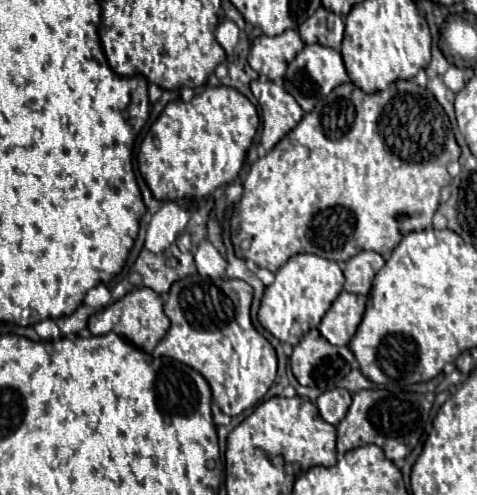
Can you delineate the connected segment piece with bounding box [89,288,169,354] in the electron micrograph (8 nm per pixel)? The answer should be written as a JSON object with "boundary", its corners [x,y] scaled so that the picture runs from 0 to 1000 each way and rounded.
{"boundary":[[[283,582],[270,594],[262,594],[258,602],[249,602],[245,610],[237,610],[233,618],[199,630],[187,642],[187,667],[191,675],[224,675],[224,671],[241,671],[249,679],[258,679],[262,687],[270,687],[275,695],[283,695],[287,703],[296,703],[300,711],[317,715],[321,703],[333,695],[333,687],[346,679],[354,663],[354,651],[346,659],[346,630],[342,630],[342,606],[329,590],[321,590],[317,582]]]}

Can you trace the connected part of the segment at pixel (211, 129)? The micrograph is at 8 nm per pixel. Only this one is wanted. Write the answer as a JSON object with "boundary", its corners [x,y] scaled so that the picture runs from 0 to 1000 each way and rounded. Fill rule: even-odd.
{"boundary":[[[430,174],[430,182],[409,190],[396,206],[384,202],[354,206],[338,226],[338,234],[317,251],[287,311],[291,347],[304,360],[308,376],[317,380],[321,396],[333,404],[434,400],[455,376],[480,372],[501,356],[501,343],[530,287],[539,255],[543,255],[539,218],[501,182],[476,174]]]}

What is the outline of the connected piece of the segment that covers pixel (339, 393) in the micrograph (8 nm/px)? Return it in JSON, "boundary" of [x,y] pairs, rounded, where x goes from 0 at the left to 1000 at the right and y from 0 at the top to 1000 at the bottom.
{"boundary":[[[723,784],[686,788],[681,796],[673,796],[665,804],[669,836],[677,840],[681,853],[690,853],[698,861],[706,861],[723,844],[732,820],[736,820],[736,796]]]}

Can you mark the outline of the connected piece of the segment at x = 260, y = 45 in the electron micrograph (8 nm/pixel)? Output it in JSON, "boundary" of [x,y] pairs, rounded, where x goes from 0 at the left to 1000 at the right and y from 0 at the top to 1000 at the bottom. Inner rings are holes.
{"boundary":[[[602,61],[585,73],[543,73],[530,81],[522,129],[564,162],[589,162],[606,125],[635,101],[635,93],[639,85],[627,77],[623,61]]]}

